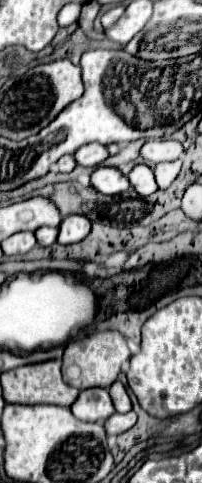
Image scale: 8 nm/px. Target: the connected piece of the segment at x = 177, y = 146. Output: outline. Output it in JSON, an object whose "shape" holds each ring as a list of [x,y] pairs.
{"shape":[[[147,140],[141,148],[141,156],[149,164],[159,164],[159,162],[171,162],[181,158],[183,146],[181,142],[175,140]]]}

